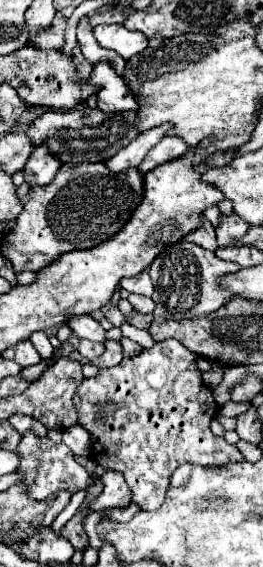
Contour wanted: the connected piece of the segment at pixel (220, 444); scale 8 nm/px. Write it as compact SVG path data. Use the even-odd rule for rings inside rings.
M166 340L154 344L148 350L142 350L136 356L124 358L118 366L102 370L96 378L86 378L86 382L82 382L82 386L78 388L76 406L78 414L82 414L80 426L84 426L92 436L94 460L108 470L124 474L126 484L132 492L132 502L138 504L142 510L158 510L162 506L170 474L180 464L200 464L210 468L244 460L236 446L210 432L210 420L214 418L218 404L214 402L212 390L202 384L202 372L192 366L194 360L196 356L190 354L190 350L186 350L178 340ZM94 402L118 402L120 410L100 416L94 410ZM100 418L104 418L106 422L102 424Z

